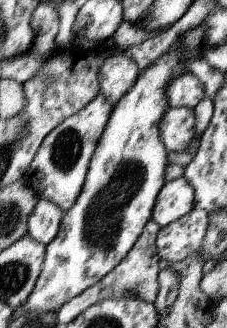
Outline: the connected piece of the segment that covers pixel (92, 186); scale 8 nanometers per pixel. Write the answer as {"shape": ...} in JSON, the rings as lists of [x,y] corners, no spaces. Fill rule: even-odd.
{"shape":[[[201,22],[184,33],[176,50],[160,55],[154,64],[142,69],[136,82],[116,103],[91,156],[81,193],[73,207],[64,212],[57,235],[46,245],[41,273],[31,295],[19,310],[59,311],[65,302],[101,281],[131,251],[147,222],[152,219],[158,193],[166,184],[168,151],[160,136],[159,122],[169,108],[167,86],[174,78],[187,73],[185,61],[188,58],[203,58],[205,55],[206,23]]]}

